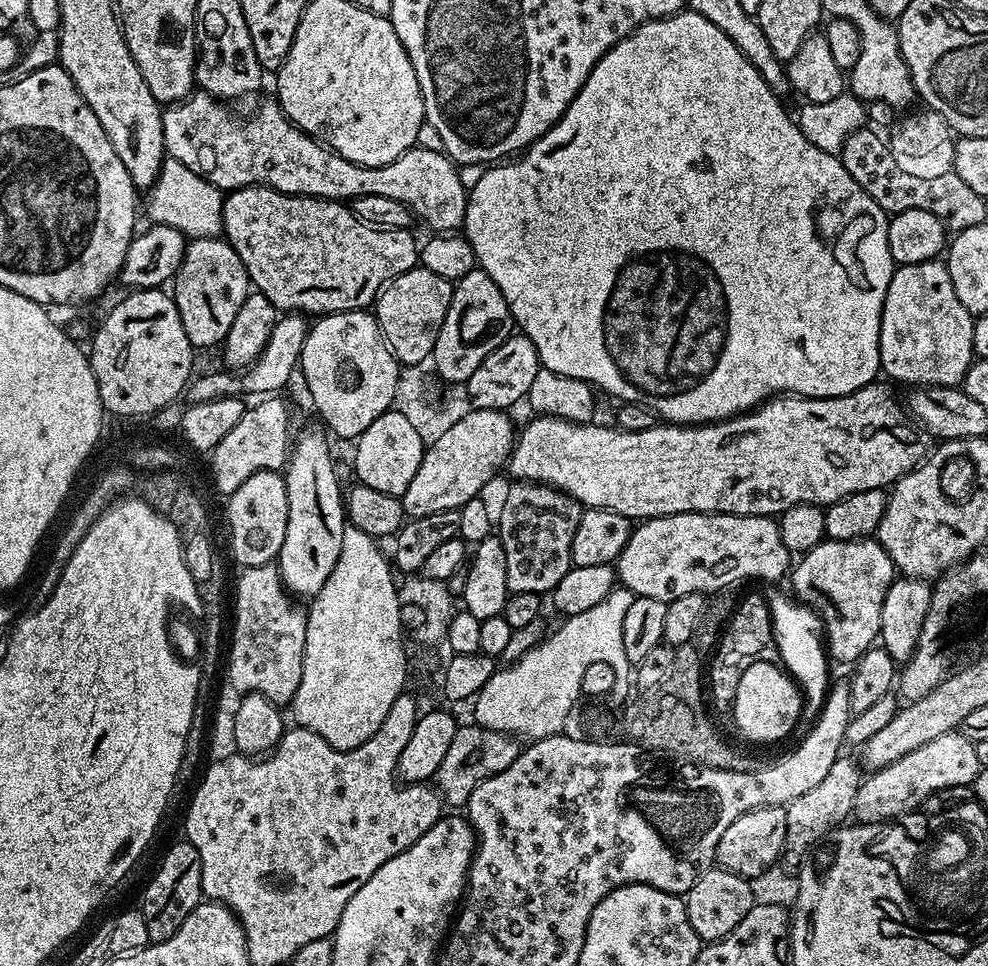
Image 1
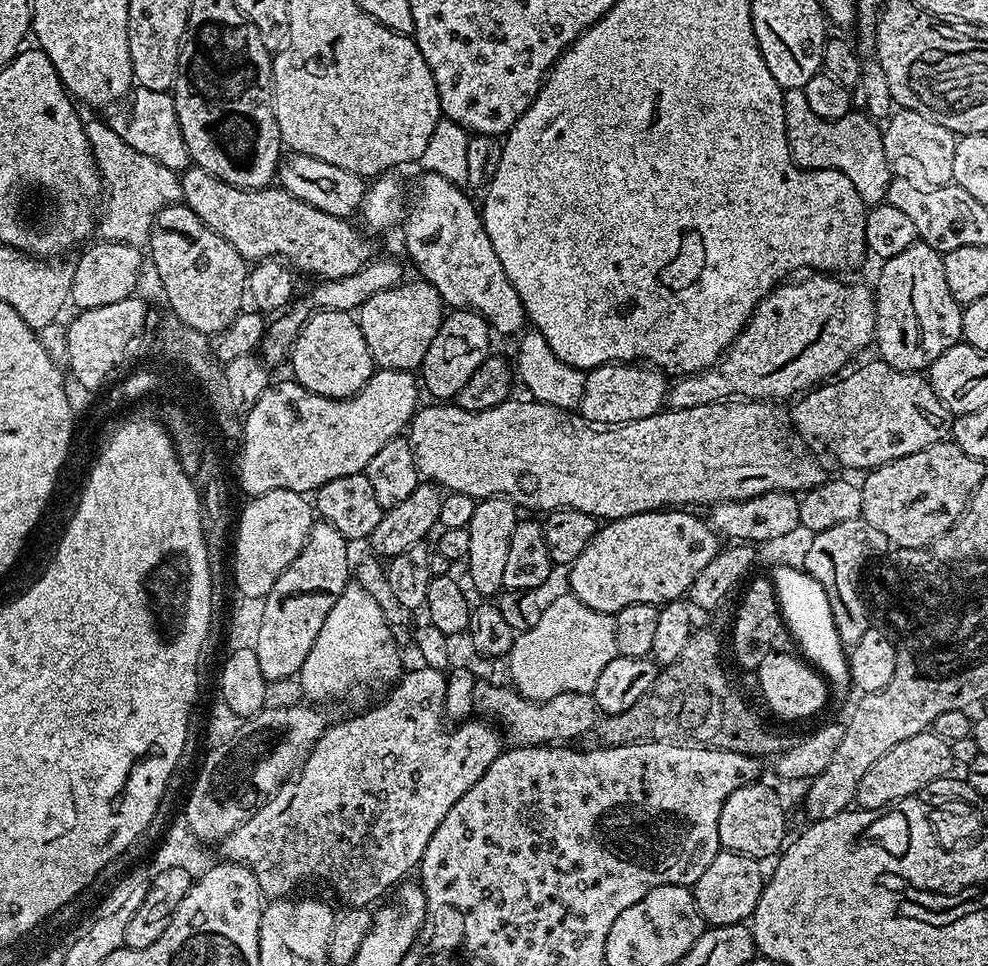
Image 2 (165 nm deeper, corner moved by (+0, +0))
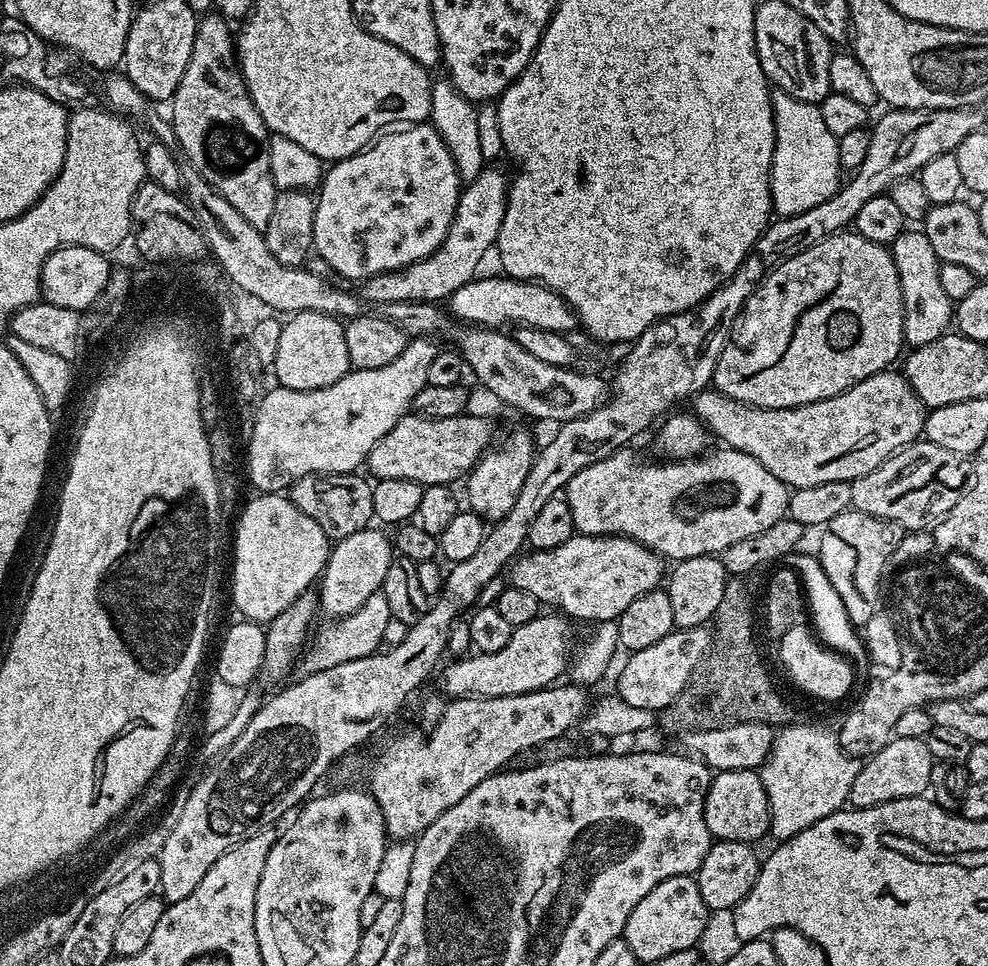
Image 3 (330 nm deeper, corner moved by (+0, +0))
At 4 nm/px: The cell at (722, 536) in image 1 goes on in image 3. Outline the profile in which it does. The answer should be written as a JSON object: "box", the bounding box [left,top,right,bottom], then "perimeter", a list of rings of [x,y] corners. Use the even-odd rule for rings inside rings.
{"box":[510,534,665,622],"perimeter":[[[574,534],[562,546],[545,552],[528,550],[517,556],[510,565],[510,584],[534,594],[541,605],[549,604],[549,609],[559,610],[573,621],[612,622],[634,598],[642,598],[642,594],[661,587],[664,567],[665,561],[659,554],[625,536]]]}

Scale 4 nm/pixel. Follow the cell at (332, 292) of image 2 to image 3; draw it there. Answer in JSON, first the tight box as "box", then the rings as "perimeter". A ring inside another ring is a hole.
{"box":[360,166,510,306],"perimeter":[[[498,166],[484,167],[474,181],[461,189],[454,222],[438,251],[409,267],[367,278],[361,285],[362,290],[360,289],[361,299],[365,303],[374,306],[414,300],[439,303],[449,299],[477,275],[476,270],[488,250],[490,252],[495,247],[497,236],[501,232],[502,218],[506,218],[510,176],[494,167]]]}

